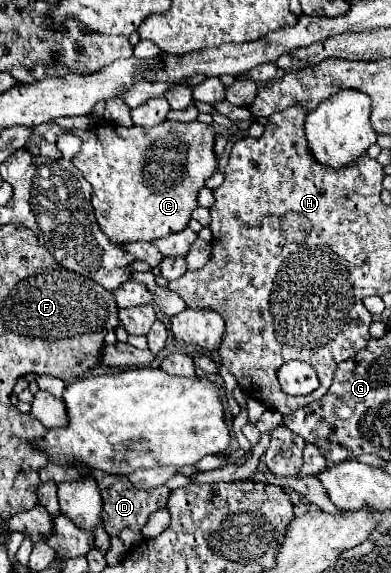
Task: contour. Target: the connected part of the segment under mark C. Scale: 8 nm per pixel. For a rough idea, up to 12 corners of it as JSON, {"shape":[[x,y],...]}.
{"shape":[[102,122],[76,136],[112,244],[188,226],[214,126]]}

